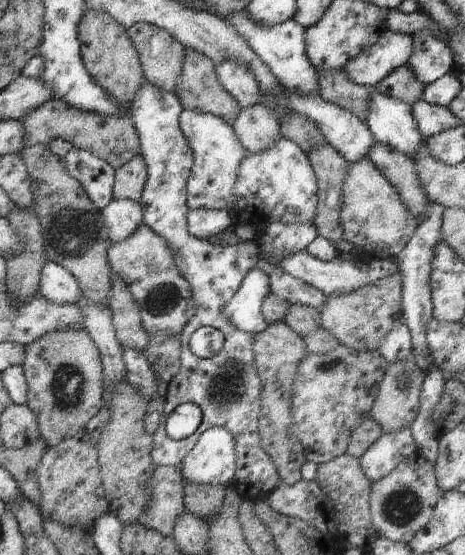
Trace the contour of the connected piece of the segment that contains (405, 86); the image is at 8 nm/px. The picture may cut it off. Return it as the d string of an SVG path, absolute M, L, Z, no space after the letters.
M407 65L397 67L394 72L390 72L390 76L378 82L377 86L380 92L398 98L410 106L422 99L422 92L426 88L426 84L420 82Z

